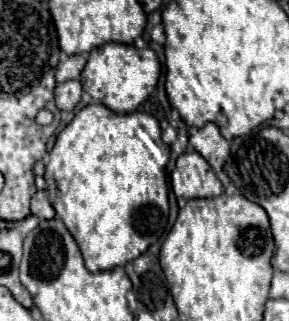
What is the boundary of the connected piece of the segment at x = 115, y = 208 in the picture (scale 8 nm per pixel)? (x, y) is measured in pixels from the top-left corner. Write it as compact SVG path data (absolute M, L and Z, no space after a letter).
M89 104L85 106L79 114L75 114L75 118L65 126L63 132L59 132L57 140L55 140L55 146L53 150L49 152L49 162L47 162L47 168L45 168L45 178L47 178L47 192L49 192L49 200L55 208L55 212L61 216L61 220L65 222L65 226L69 228L71 236L77 240L79 248L81 248L81 254L83 254L83 260L87 264L87 270L89 272L99 272L99 270L109 270L109 268L115 268L115 266L125 266L127 262L135 260L137 256L141 256L151 244L155 244L165 228L167 228L167 216L169 216L169 201L168 201L168 185L167 185L167 163L169 160L168 147L163 144L161 140L161 128L158 120L151 114L135 111L127 114L115 114L111 112L107 106L103 104Z

